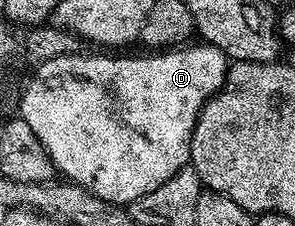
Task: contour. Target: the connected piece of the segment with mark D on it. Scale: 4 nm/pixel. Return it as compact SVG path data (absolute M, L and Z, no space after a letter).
M198 42L198 47L194 45L185 45L180 49L169 49L164 53L147 53L145 57L125 57L115 59L111 53L97 53L101 55L85 55L78 53L76 55L64 55L47 59L36 64L37 76L25 87L25 92L21 95L21 110L19 115L31 125L31 133L39 137L39 141L51 157L54 168L61 171L66 180L71 183L77 183L80 187L90 191L95 197L99 197L105 203L114 205L128 205L139 197L151 193L151 189L159 189L163 181L171 181L175 173L179 173L182 167L190 162L189 143L193 140L193 130L197 124L197 119L201 115L201 109L210 97L217 94L225 86L225 73L229 69L230 60L226 59L223 52L218 47L210 47L208 43Z

